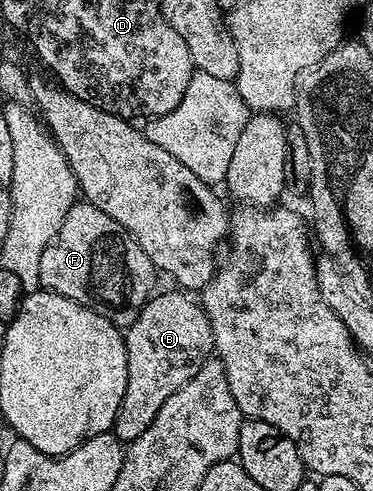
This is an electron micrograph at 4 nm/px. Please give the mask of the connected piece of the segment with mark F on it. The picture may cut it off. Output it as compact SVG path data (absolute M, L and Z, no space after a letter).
M77 201L66 213L66 221L62 221L62 229L52 238L52 243L46 245L42 253L42 261L38 265L38 277L43 290L53 291L62 297L70 297L70 301L78 301L78 305L86 305L94 309L102 317L106 317L115 327L126 329L136 320L141 309L148 304L157 290L156 267L142 253L142 245L114 217L106 217L102 209L98 209L87 201Z

